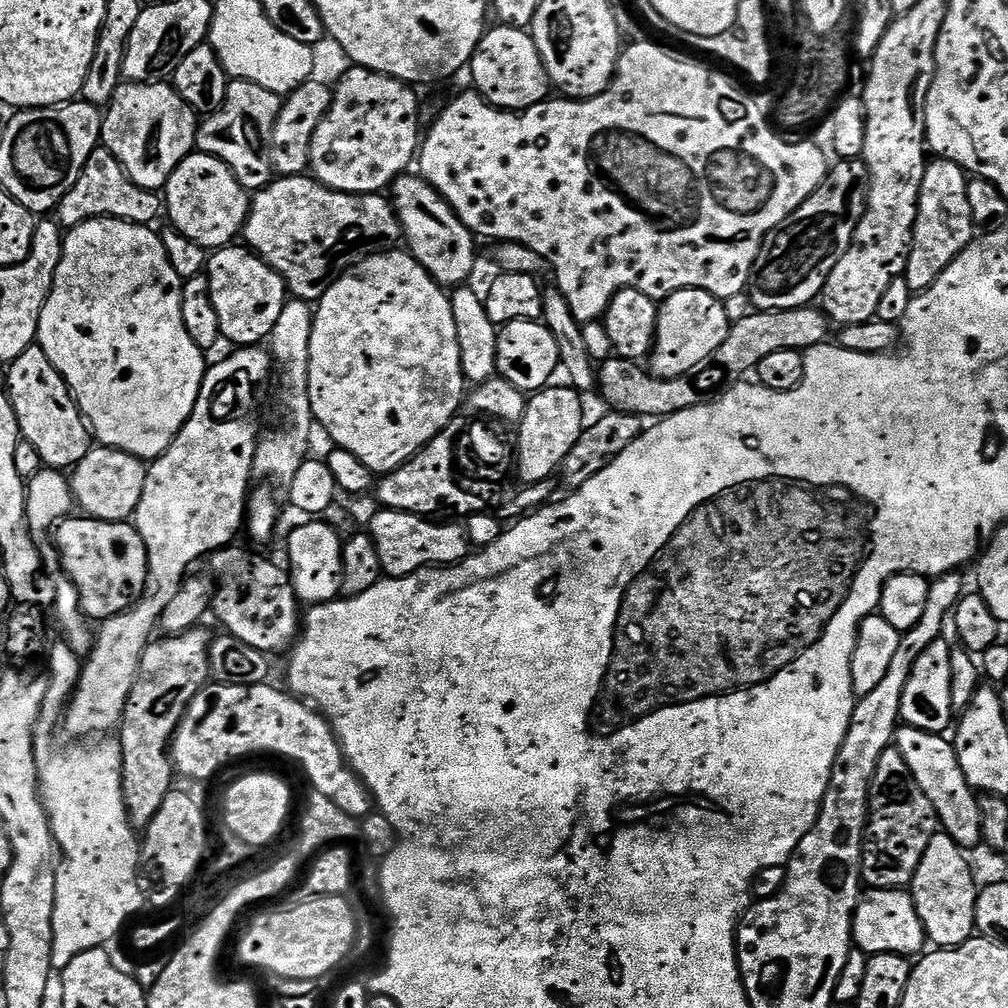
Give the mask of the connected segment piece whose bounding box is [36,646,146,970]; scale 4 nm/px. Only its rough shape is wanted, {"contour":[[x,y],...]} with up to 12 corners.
{"contour":[[50,656],[36,723],[60,847],[52,967],[146,904],[116,738],[56,744],[80,681]]}

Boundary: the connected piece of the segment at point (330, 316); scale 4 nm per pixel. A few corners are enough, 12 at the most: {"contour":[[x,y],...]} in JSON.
{"contour":[[371,253],[315,305],[315,423],[373,474],[457,419],[449,293]]}

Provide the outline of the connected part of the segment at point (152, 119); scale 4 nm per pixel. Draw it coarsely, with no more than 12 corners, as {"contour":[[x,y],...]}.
{"contour":[[124,82],[103,147],[163,189],[196,148],[198,114],[168,82]]}

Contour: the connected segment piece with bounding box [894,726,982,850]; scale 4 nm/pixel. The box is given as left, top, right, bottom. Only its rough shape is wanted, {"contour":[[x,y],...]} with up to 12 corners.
{"contour":[[900,726],[894,747],[965,850],[982,840],[980,801],[955,743]]}

